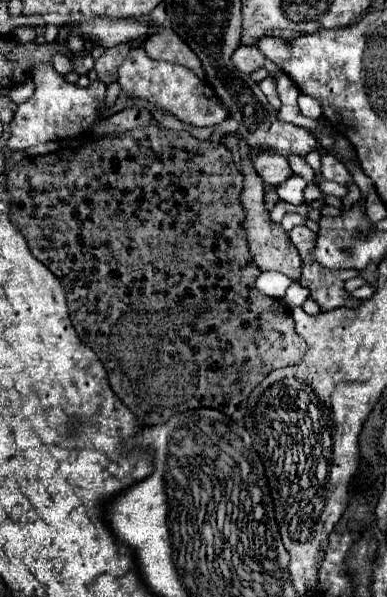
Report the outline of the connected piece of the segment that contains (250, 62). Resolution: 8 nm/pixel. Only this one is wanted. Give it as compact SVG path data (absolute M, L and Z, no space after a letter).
M239 47L235 53L233 53L233 57L231 57L231 61L233 61L233 65L239 69L239 71L243 71L243 73L253 73L253 71L257 71L259 67L263 67L265 65L265 55L257 49L257 47Z

